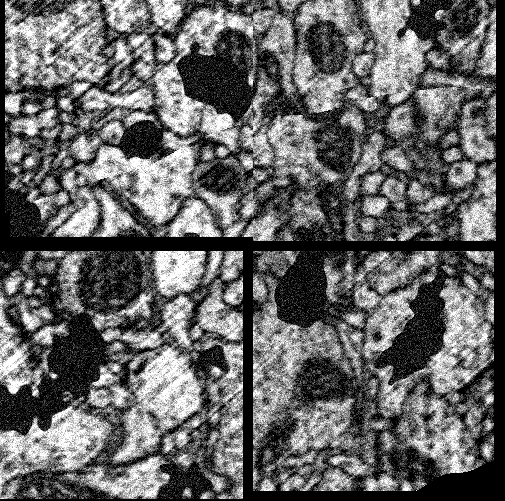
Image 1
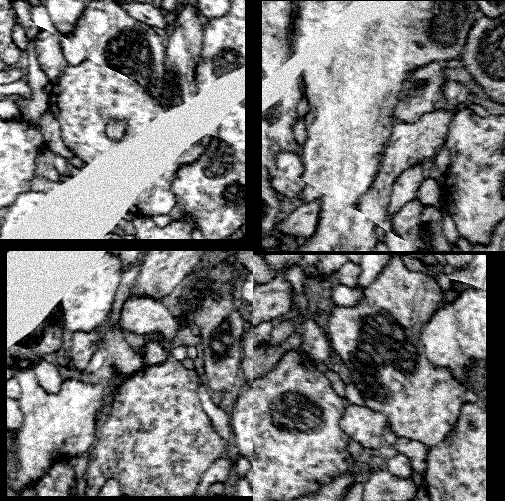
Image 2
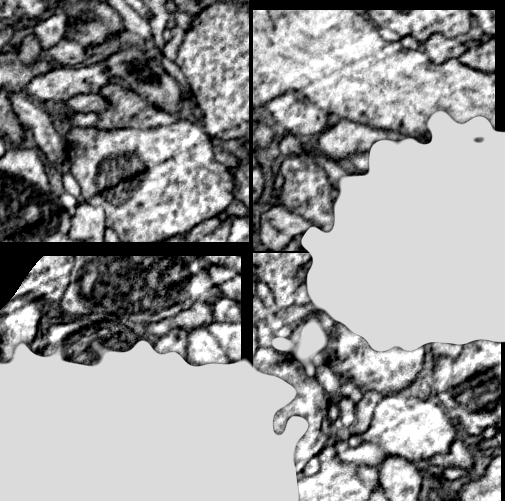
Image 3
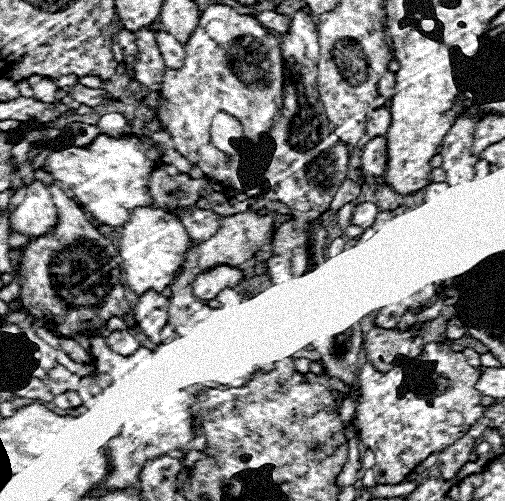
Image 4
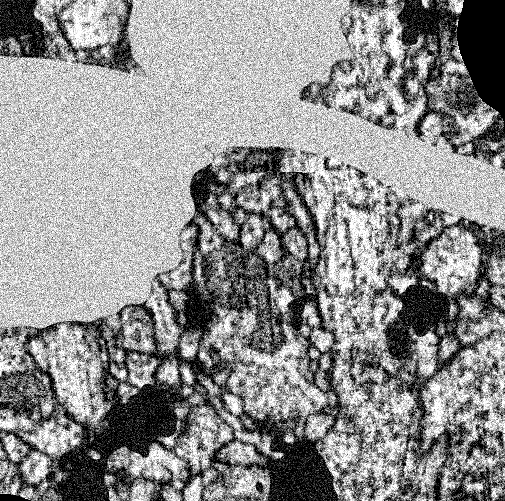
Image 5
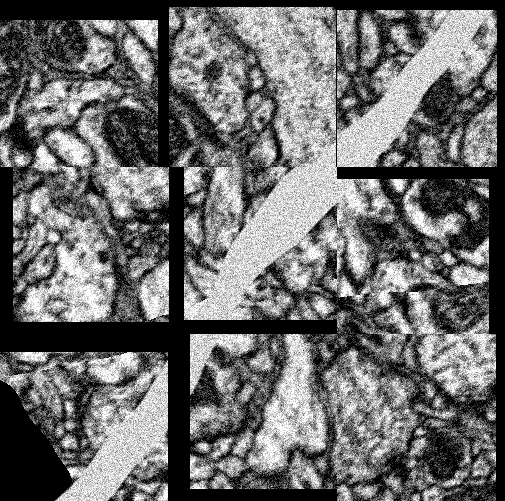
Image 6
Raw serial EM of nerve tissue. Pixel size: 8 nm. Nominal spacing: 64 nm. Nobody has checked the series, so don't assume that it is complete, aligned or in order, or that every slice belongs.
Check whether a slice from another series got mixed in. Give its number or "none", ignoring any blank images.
5

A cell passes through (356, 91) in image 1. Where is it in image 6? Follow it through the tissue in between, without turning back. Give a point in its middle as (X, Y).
(262, 108)

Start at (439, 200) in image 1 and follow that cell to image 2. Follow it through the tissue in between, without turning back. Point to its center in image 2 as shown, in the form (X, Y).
(342, 296)

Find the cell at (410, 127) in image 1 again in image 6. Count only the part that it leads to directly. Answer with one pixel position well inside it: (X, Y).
(262, 155)

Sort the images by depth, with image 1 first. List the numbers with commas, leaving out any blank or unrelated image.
1, 4, 2, 3, 6

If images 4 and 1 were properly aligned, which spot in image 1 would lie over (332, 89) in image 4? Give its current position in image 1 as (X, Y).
(307, 76)

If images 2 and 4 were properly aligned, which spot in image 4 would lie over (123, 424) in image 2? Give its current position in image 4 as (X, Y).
(234, 423)

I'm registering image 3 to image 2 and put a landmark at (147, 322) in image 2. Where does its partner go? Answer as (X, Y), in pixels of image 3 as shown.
(410, 500)

